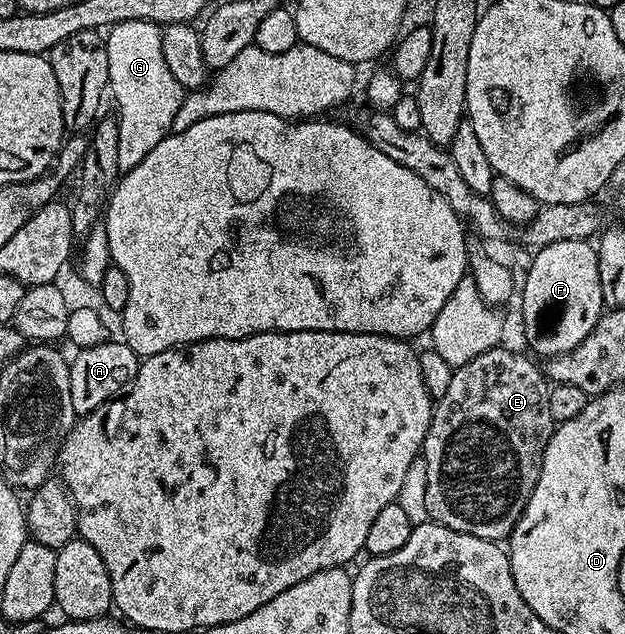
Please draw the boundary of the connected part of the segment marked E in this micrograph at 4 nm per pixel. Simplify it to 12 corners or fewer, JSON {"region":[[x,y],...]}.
{"region":[[506,345],[453,372],[420,452],[429,518],[505,540],[556,426]]}

